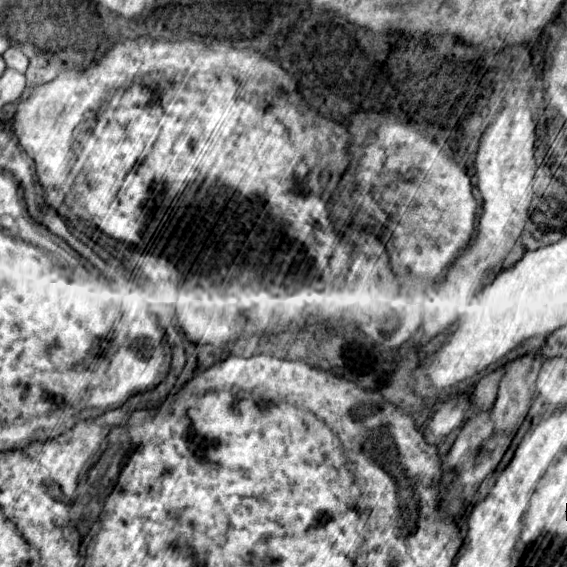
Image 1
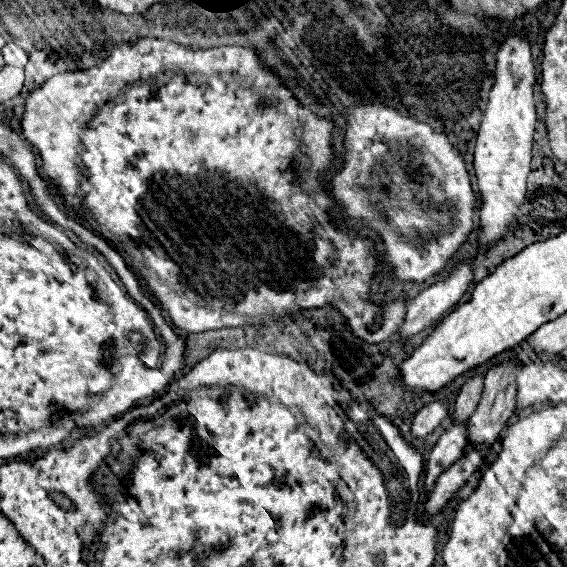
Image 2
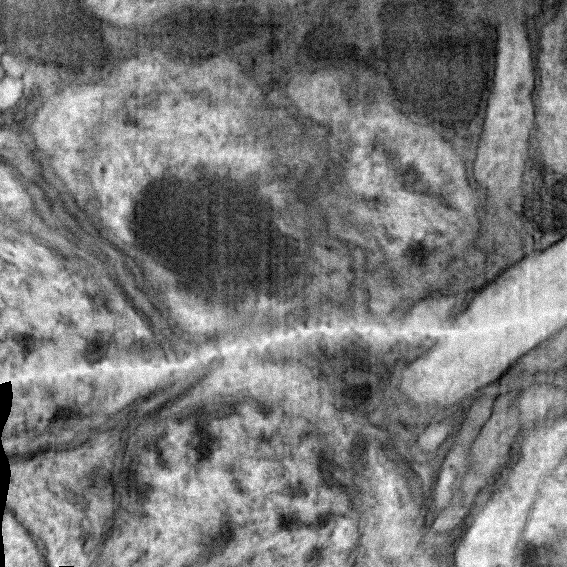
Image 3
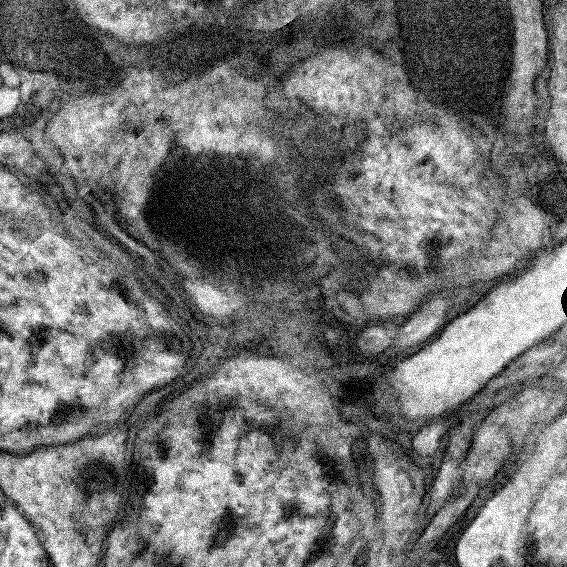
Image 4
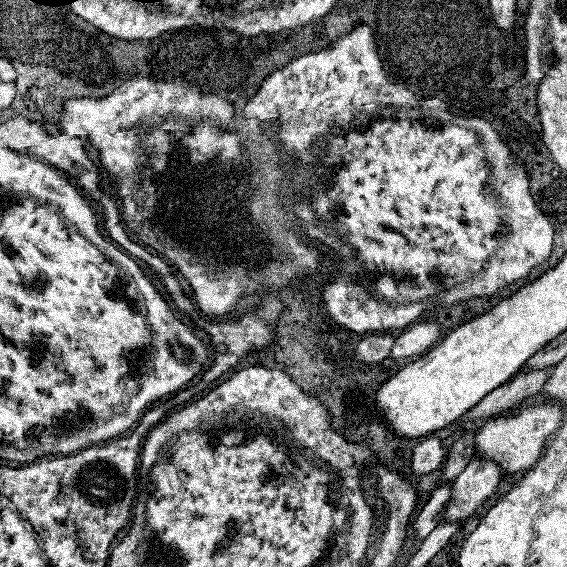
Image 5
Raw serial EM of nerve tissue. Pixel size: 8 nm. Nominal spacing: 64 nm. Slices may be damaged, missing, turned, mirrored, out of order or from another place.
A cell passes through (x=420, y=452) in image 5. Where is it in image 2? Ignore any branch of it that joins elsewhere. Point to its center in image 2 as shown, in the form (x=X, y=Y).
(x=429, y=417)

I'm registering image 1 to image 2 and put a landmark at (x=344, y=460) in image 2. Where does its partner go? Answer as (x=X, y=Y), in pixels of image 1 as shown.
(x=357, y=467)

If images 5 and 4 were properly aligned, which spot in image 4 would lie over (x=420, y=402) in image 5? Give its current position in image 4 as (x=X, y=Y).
(x=417, y=396)

